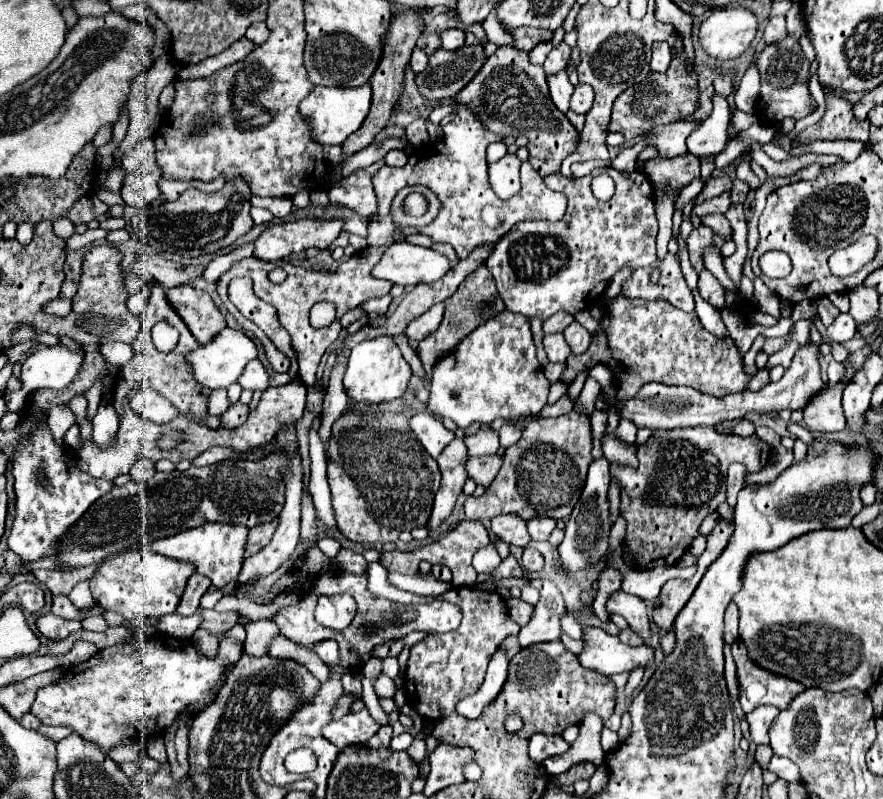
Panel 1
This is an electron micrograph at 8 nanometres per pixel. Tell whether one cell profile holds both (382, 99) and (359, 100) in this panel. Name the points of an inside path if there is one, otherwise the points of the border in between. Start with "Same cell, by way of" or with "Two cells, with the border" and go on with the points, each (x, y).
Two cells, with the border (348, 138), (361, 127), (361, 124), (364, 123), (365, 118), (368, 116), (372, 98), (372, 90), (369, 83)

